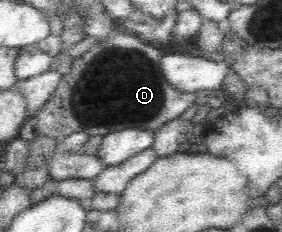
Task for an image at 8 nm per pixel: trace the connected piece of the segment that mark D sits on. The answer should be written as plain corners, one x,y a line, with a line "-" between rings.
114,30
109,37
99,40
97,45
93,45
87,53
73,61
73,67
67,75
62,75
51,99
35,115
26,118
21,126
19,137
27,142
42,135
49,137
57,147
62,148
61,143
69,137
69,134
77,133
77,131
84,131
90,136
104,136
106,133
120,129
151,129
154,131
164,123
179,118
195,104
197,96
194,93
177,91
162,74
159,59
161,59
161,53
149,43
143,43
133,34

